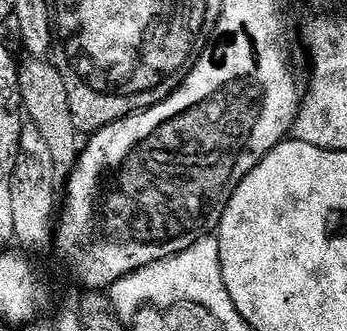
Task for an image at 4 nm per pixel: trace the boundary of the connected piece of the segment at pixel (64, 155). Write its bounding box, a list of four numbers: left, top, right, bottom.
[19,57,82,172]

